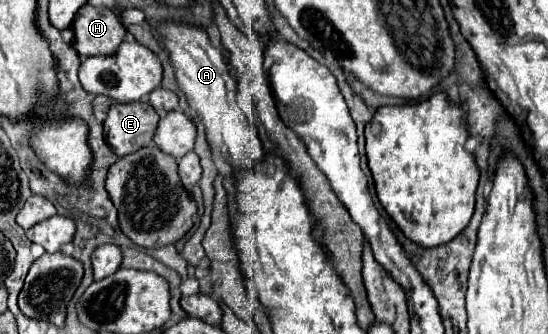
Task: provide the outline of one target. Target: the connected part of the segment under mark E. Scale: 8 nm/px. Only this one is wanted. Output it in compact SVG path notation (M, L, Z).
M145 100L119 104L115 102L105 120L105 140L117 156L133 154L153 140L159 114Z

